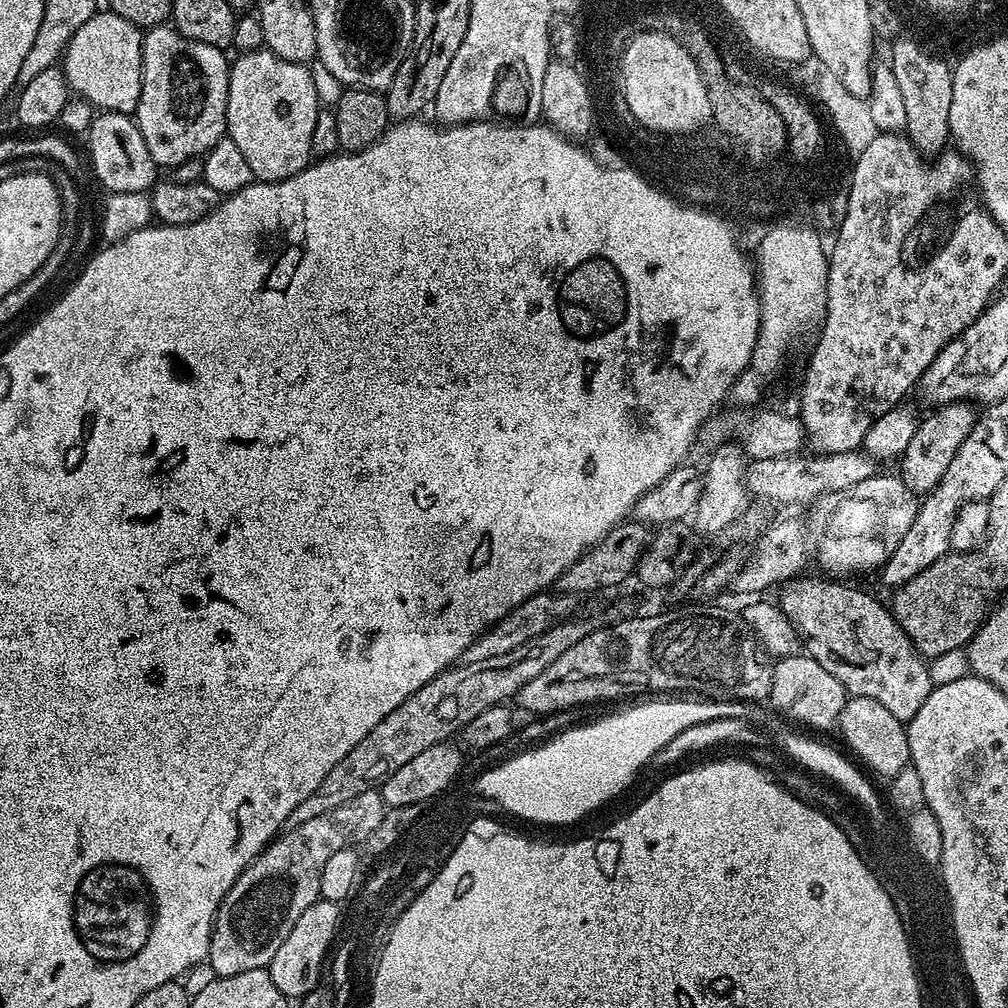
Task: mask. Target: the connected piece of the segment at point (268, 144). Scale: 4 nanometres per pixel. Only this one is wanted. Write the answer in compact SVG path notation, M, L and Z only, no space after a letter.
M261 50L237 55L228 69L227 139L242 150L257 181L285 180L313 159L314 122L322 111L309 69Z

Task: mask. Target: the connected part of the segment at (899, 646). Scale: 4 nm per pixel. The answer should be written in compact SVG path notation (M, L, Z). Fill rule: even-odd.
M808 574L801 575L795 580L789 580L779 589L780 597L778 597L778 603L780 609L786 614L786 618L790 618L790 622L798 630L802 641L802 648L807 655L812 656L818 662L818 666L823 666L829 674L834 674L834 678L838 678L838 682L842 682L845 693L852 696L861 696L862 698L874 698L874 702L882 702L882 706L886 706L886 710L890 710L890 714L894 714L894 718L898 718L902 721L909 721L914 718L914 714L918 714L918 710L922 710L922 702L926 702L926 698L932 693L933 685L931 682L931 676L928 673L928 664L925 657L921 656L913 647L908 635L900 629L900 625L897 624L895 616L887 607L884 608L871 596L868 592L863 592L860 588L851 588L848 582L841 582L836 578L824 578L828 580L811 580Z

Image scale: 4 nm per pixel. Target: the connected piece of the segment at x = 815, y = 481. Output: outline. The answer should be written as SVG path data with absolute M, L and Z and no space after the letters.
M839 452L838 454L797 454L752 460L747 465L747 491L753 497L761 496L764 500L773 500L776 504L811 505L819 496L834 494L838 490L850 490L858 482L877 475L878 464L867 452Z

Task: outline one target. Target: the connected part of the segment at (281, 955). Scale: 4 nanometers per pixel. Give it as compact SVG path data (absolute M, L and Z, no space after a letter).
M334 900L314 901L310 910L302 910L299 918L291 924L290 934L274 949L267 970L270 978L274 978L274 986L278 986L289 1001L300 1002L321 981L321 972L338 936L336 927L340 924L340 908L341 905Z

